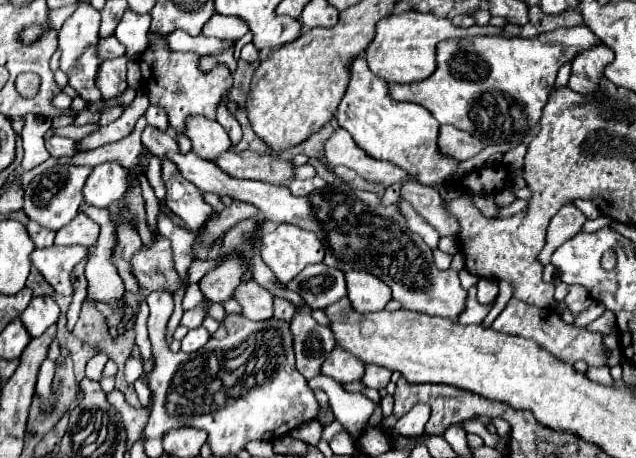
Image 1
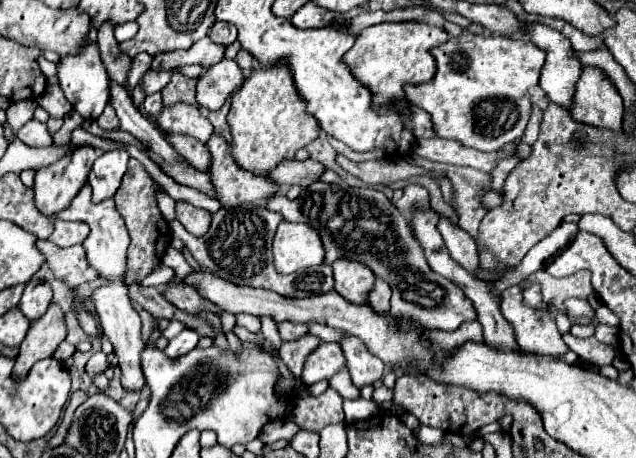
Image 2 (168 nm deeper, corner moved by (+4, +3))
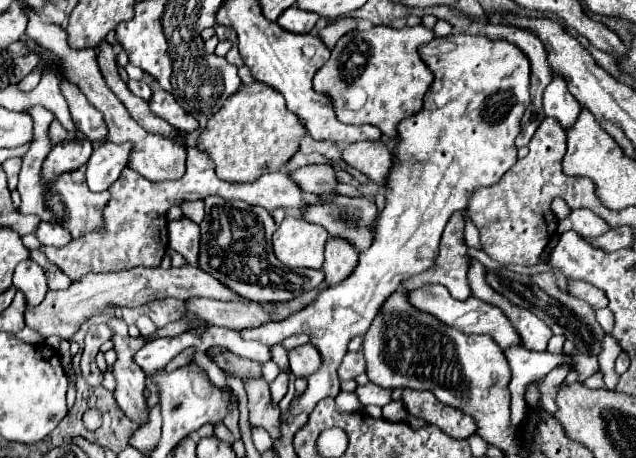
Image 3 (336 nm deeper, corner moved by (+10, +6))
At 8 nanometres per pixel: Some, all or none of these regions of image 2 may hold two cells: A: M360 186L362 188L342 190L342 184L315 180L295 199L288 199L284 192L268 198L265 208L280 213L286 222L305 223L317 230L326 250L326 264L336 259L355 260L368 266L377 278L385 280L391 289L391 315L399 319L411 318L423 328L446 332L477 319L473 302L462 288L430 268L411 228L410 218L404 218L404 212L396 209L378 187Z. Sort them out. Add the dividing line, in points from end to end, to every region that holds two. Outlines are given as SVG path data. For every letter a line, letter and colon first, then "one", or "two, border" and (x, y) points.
A: one

